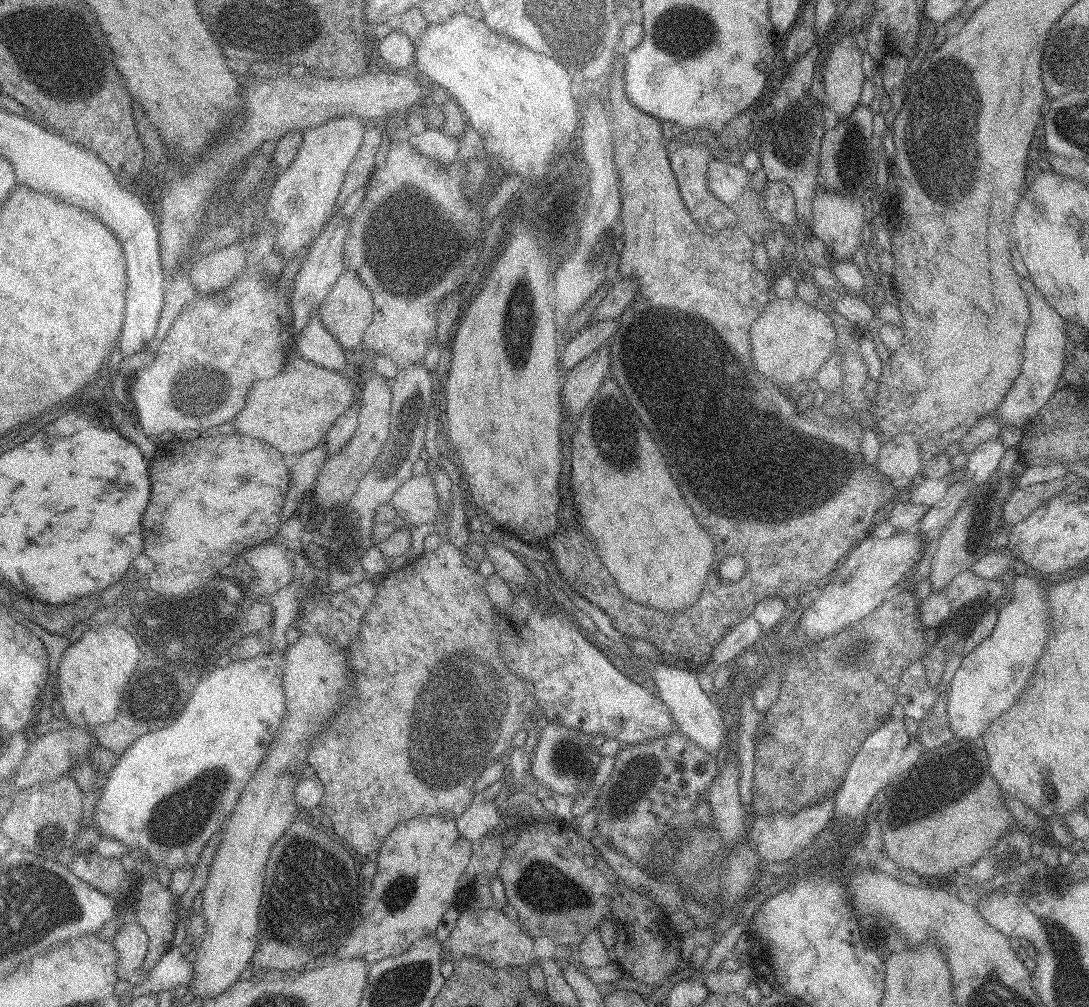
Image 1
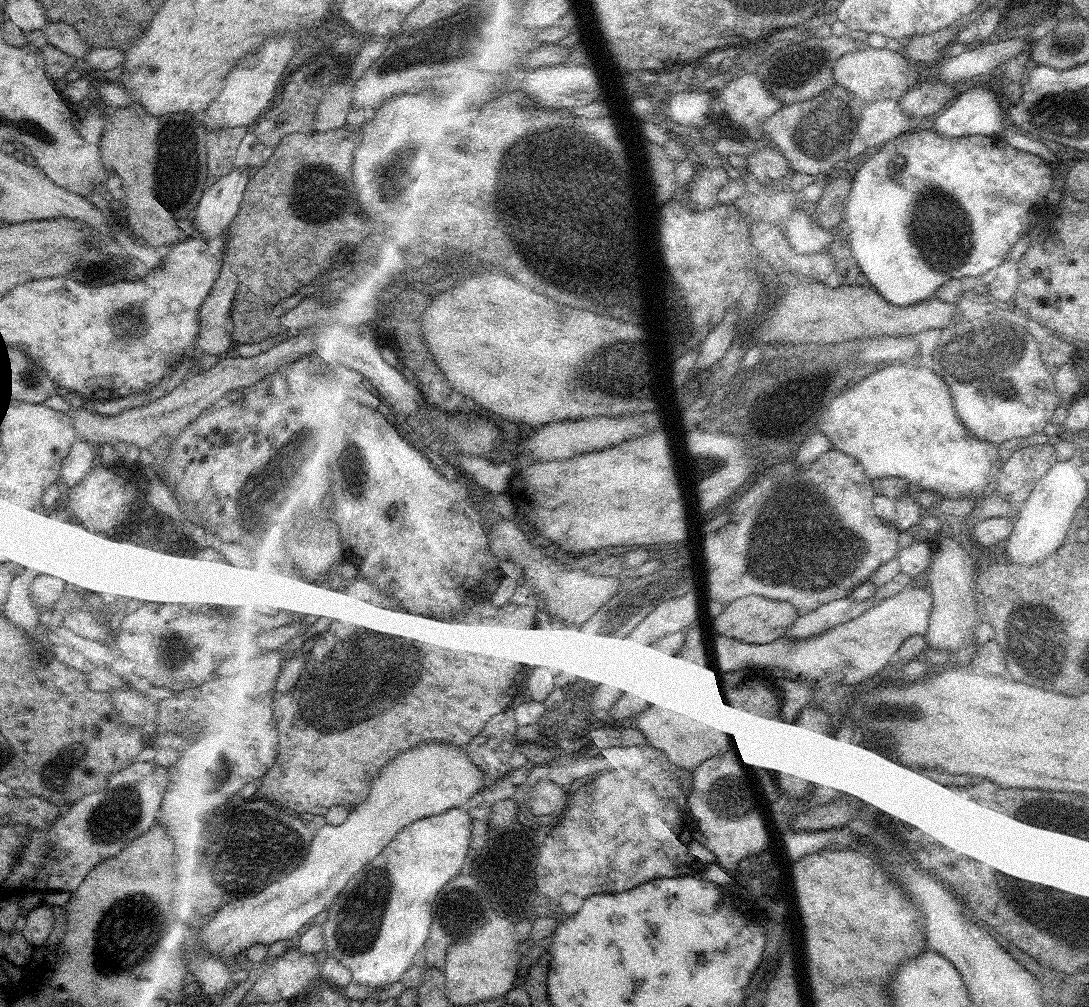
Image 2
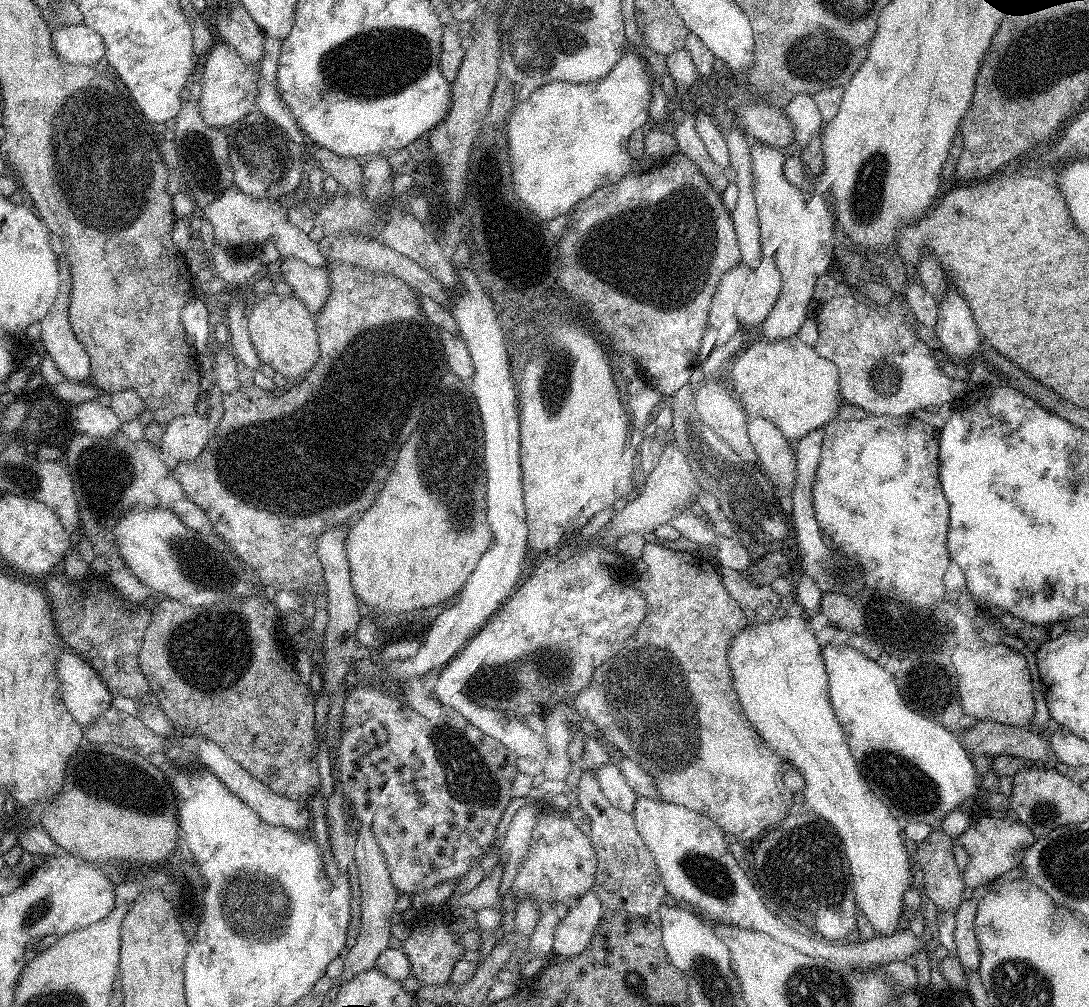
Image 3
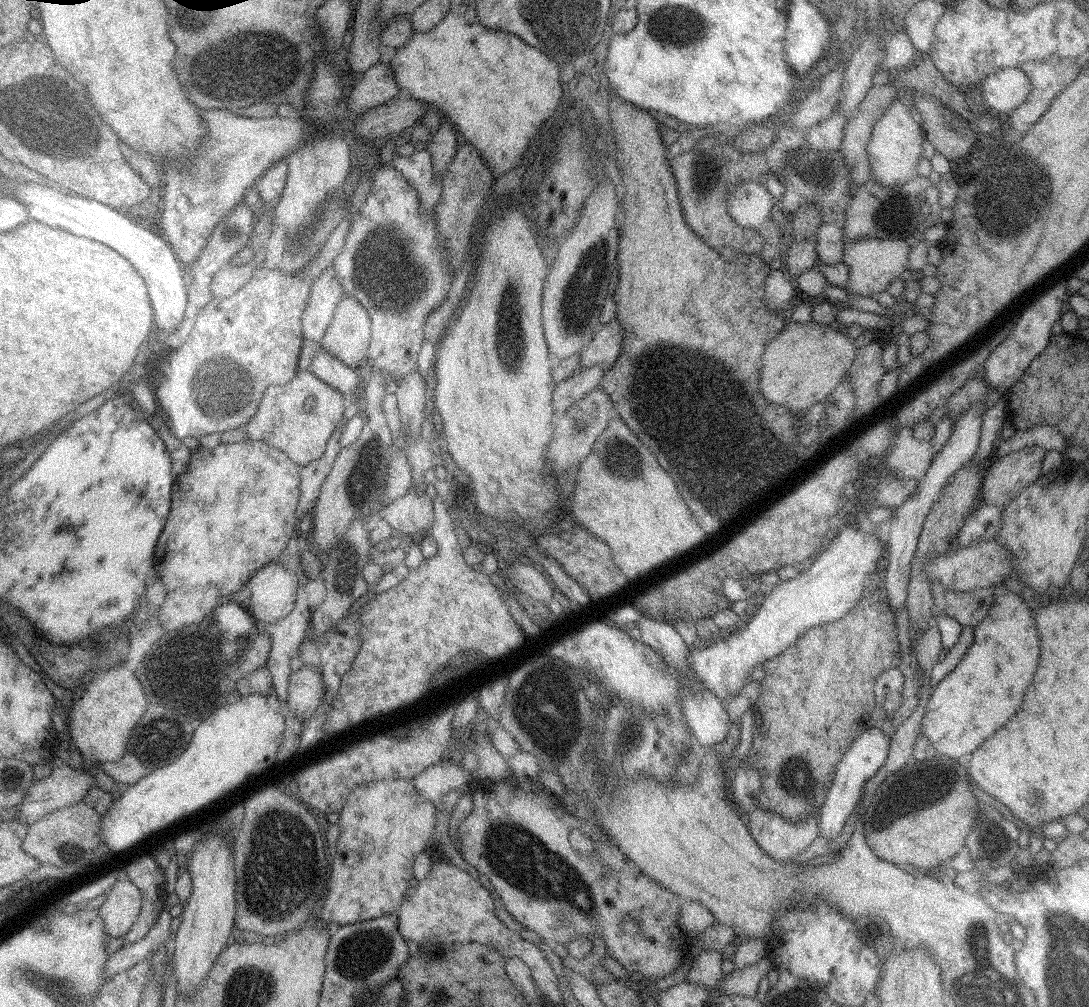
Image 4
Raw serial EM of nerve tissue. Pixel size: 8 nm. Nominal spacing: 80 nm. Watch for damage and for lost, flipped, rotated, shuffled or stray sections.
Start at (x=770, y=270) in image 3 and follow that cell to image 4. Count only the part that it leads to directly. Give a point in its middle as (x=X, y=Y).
(x=349, y=337)

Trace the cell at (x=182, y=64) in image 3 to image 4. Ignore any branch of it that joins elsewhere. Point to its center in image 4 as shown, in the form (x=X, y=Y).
(x=975, y=37)

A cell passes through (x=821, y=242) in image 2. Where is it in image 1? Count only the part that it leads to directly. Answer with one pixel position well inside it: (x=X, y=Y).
(x=727, y=183)

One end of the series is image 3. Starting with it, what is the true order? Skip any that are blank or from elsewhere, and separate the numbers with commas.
3, 2, 1, 4

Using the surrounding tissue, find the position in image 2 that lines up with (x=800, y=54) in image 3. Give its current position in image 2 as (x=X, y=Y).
(x=1027, y=620)

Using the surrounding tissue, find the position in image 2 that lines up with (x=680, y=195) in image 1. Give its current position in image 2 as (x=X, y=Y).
(x=792, y=277)

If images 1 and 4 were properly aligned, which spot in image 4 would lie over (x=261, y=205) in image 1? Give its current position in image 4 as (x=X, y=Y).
(x=261, y=233)

